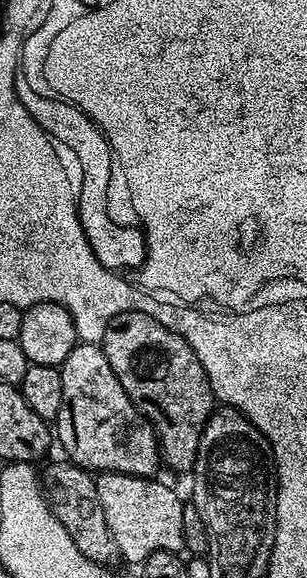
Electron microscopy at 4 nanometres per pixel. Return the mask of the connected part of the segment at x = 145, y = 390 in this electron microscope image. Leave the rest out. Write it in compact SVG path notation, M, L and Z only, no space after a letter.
M125 312L107 325L101 343L109 368L121 380L121 388L159 435L161 458L175 470L190 471L195 465L203 425L211 419L217 399L201 360L181 336L165 328L153 316Z

